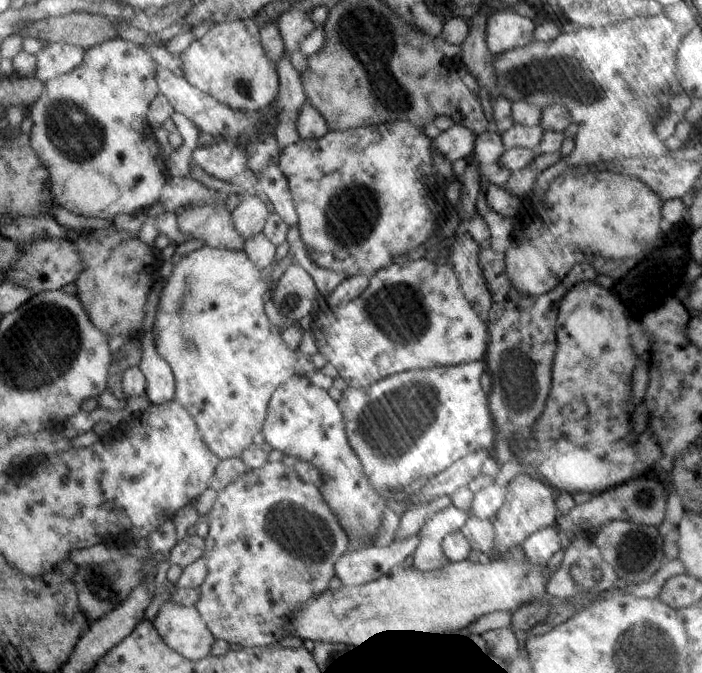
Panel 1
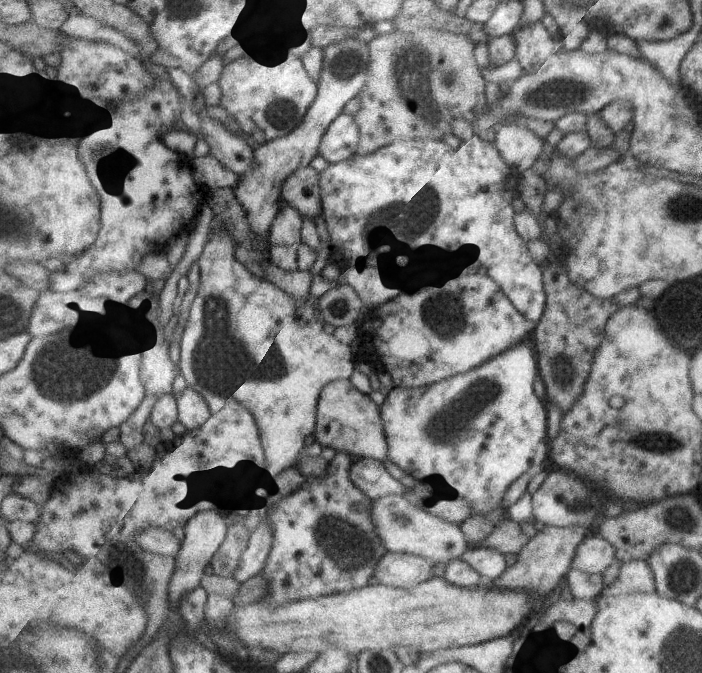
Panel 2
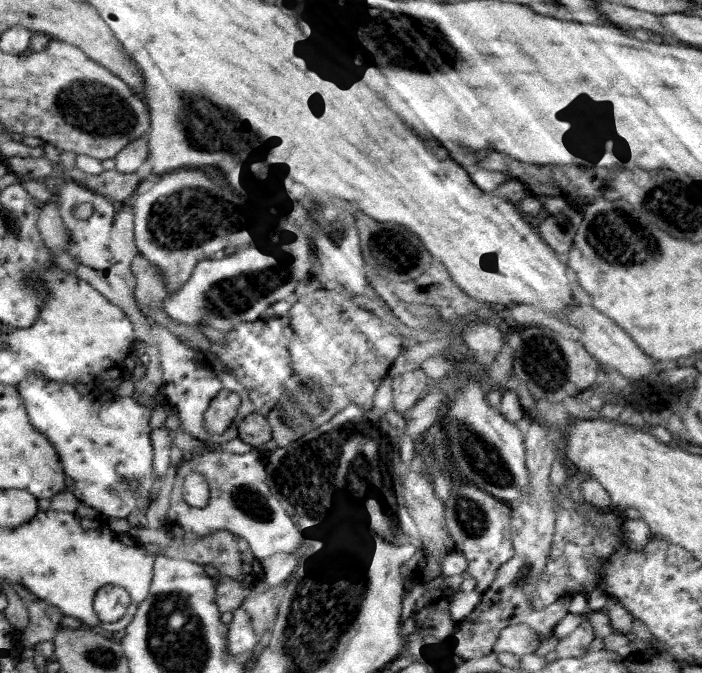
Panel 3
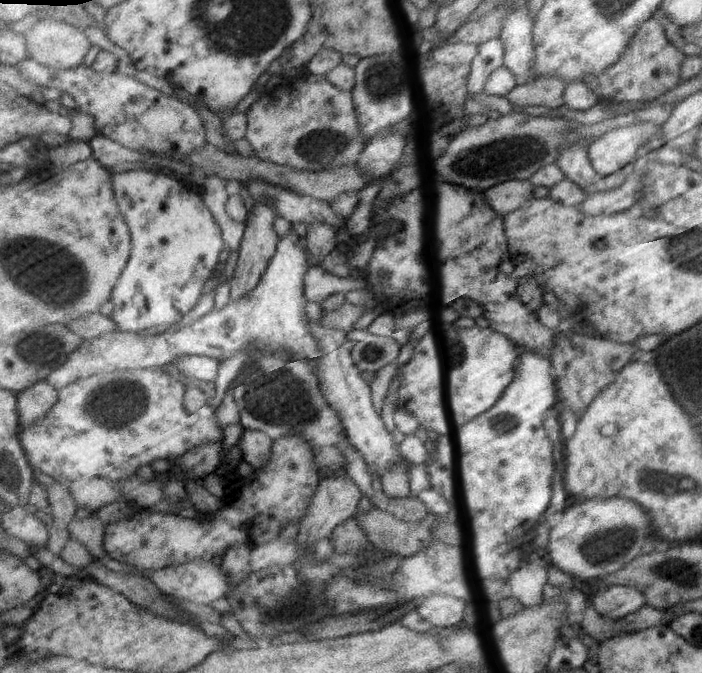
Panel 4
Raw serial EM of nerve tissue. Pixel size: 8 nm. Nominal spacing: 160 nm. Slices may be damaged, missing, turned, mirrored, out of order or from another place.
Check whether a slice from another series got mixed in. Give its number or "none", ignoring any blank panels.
3

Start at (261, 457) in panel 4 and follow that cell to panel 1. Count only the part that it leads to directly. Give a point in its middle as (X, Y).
(162, 383)

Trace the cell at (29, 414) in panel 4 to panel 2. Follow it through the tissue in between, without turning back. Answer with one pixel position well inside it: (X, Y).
(7, 354)

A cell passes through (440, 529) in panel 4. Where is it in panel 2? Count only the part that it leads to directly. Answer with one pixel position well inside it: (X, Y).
(456, 510)

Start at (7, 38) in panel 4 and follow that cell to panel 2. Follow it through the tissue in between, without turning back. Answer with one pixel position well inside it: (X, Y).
(12, 11)

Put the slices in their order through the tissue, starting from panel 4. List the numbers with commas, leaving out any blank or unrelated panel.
4, 2, 1

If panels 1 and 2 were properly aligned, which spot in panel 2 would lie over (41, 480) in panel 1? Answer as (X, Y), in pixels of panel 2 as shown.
(67, 497)

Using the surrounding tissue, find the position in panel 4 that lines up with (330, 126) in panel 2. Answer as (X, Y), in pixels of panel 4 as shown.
(367, 156)

